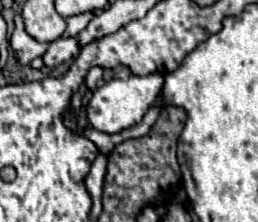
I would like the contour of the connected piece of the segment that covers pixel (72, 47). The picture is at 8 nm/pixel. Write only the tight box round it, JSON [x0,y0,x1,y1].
[43,37,79,69]

